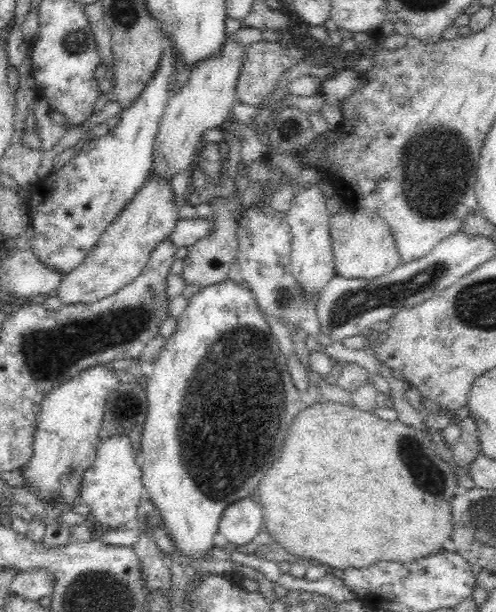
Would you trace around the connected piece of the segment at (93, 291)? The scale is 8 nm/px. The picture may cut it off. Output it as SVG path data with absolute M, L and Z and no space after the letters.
M151 172L144 188L139 190L118 218L106 227L106 232L103 232L92 252L75 270L63 276L56 290L56 297L63 304L92 304L135 280L145 268L157 244L168 240L169 234L180 220L175 198L171 181L167 183Z

